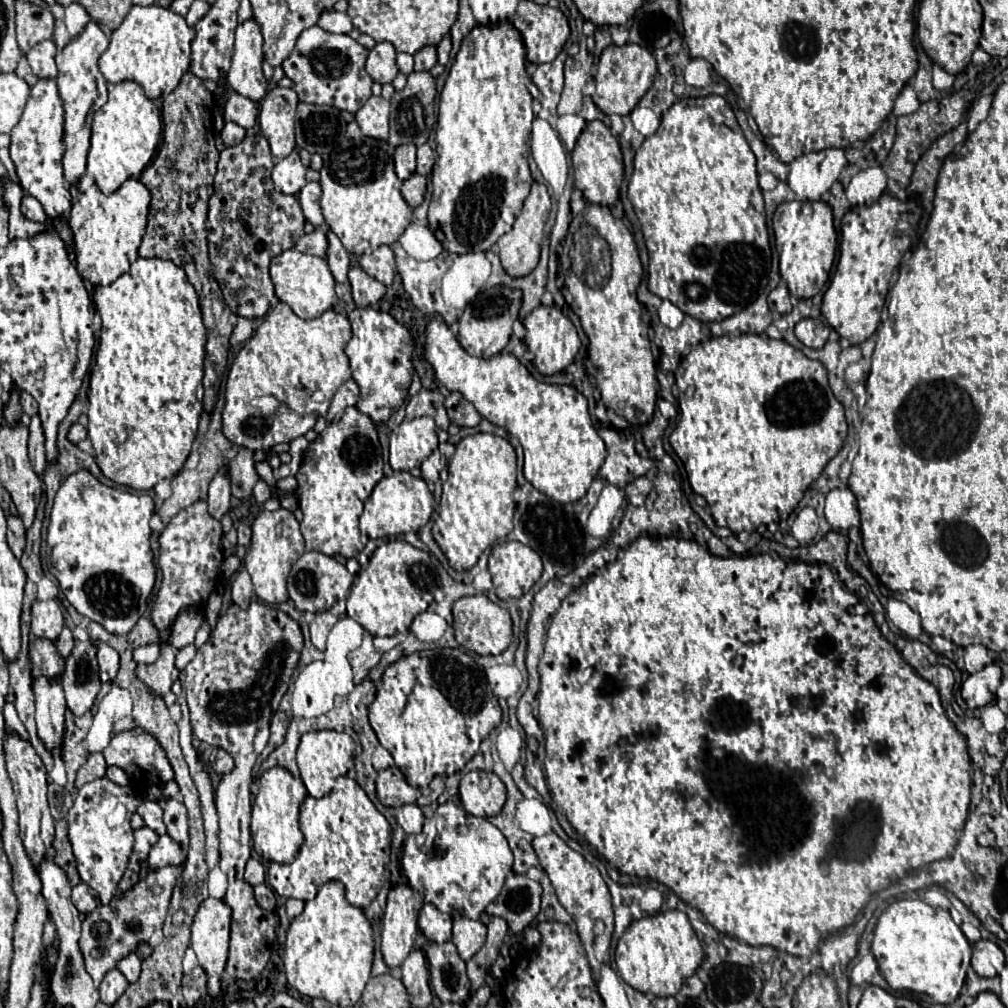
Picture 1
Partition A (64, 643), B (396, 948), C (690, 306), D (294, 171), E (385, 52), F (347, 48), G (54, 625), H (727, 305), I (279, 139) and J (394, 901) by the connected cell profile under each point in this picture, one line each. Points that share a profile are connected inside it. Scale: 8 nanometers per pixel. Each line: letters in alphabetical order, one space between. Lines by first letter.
A
B J
C H
D
E
F
G
I

